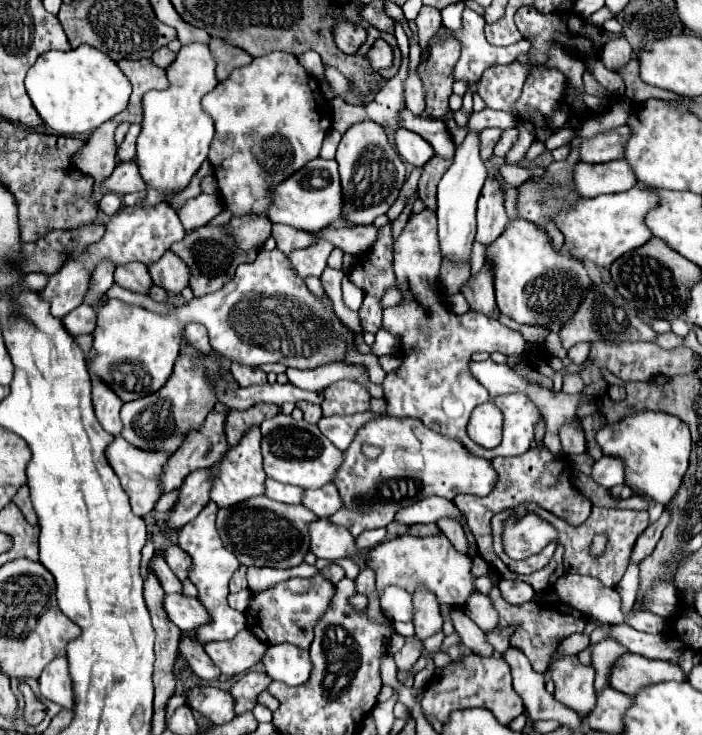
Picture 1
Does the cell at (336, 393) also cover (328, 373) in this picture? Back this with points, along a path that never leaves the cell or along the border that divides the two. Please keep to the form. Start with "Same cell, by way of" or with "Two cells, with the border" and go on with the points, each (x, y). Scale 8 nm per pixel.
Two cells, with the border (324, 389), (335, 382), (350, 380), (362, 384), (369, 391), (372, 398)

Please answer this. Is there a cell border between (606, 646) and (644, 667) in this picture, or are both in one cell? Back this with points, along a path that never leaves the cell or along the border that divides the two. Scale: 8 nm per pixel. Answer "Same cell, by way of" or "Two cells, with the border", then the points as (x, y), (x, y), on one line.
Two cells, with the border (609, 687), (608, 677), (610, 671), (613, 669), (613, 664), (617, 661), (617, 658), (619, 658), (619, 656), (622, 656), (626, 651)

